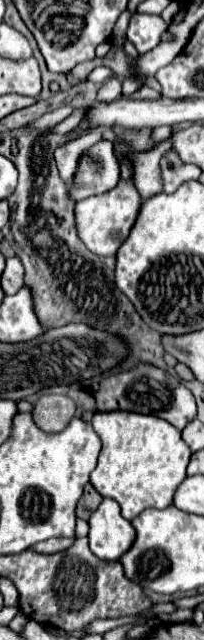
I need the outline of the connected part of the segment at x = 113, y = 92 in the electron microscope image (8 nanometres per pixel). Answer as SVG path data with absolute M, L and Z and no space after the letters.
M109 79L109 81L101 87L101 91L97 93L97 101L109 103L109 101L115 101L119 95L121 95L121 81L119 81L119 79Z

